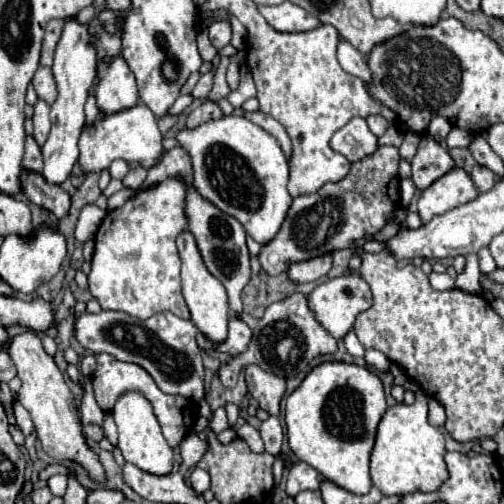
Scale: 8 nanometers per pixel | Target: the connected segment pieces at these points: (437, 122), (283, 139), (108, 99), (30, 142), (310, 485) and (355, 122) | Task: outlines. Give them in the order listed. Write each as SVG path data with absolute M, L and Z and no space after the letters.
M436 116L436 118L430 122L430 126L428 126L428 134L430 134L436 142L444 142L446 136L450 134L450 130L452 130L452 124L450 124L446 118L442 118L442 116Z
M246 112L244 116L246 116L248 120L252 120L254 124L258 124L260 128L264 128L268 134L272 134L272 136L278 140L284 156L290 160L290 156L292 156L292 142L290 142L290 138L288 138L286 130L280 126L280 122L276 122L272 116L268 116L268 114L264 114L264 112Z
M114 56L108 62L98 62L96 74L98 84L94 96L98 100L98 108L104 114L114 114L116 110L138 104L136 78L122 56Z
M26 136L24 147L24 160L22 160L22 166L28 168L28 170L36 170L36 172L40 172L40 170L42 170L42 164L44 164L40 146L36 144L36 140L34 140L32 136Z
M296 462L290 466L286 494L296 496L300 490L316 490L320 486L320 474L306 462Z
M356 116L346 126L342 126L330 140L330 148L334 152L340 152L350 162L356 162L364 156L370 156L376 152L376 136L370 132L364 118Z

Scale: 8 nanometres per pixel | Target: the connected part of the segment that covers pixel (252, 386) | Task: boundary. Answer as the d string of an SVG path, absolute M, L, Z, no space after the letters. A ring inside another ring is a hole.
M250 364L246 368L246 384L262 410L272 416L280 414L280 400L286 392L286 378L270 374L256 364Z

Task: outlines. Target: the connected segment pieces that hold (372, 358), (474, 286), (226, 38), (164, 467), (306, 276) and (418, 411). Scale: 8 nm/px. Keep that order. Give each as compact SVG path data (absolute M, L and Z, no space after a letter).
M368 348L366 354L364 354L364 358L366 358L366 362L368 362L370 366L376 366L378 370L388 370L390 360L388 360L380 350L376 350L376 348Z
M474 254L466 256L466 266L464 270L458 274L456 278L456 288L470 292L470 294L480 294L480 268L478 268L478 258L474 258Z
M216 20L210 24L210 40L212 44L220 50L224 48L226 44L230 44L230 38L232 38L232 26L228 20Z
M140 392L120 394L120 398L116 400L116 406L112 410L112 416L118 426L118 448L122 450L124 460L136 464L140 470L146 470L150 474L158 474L158 476L170 474L172 448L166 444L158 418L152 410L152 404L144 398L144 394L140 394Z
M332 252L304 260L304 262L296 262L288 268L288 274L294 282L312 282L326 276L330 268L332 268Z
M418 390L416 392L416 402L412 406L408 404L394 404L386 410L386 414L382 416L380 424L378 424L378 432L376 432L376 444L372 448L372 456L370 456L370 476L374 486L382 492L382 494L412 494L412 492L432 492L440 488L440 482L444 482L448 478L448 470L446 470L446 462L444 462L444 434L440 428L434 428L428 422L428 396L426 392Z

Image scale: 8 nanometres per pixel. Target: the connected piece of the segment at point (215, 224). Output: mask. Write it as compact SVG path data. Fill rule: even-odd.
M188 190L188 202L186 202L186 216L188 216L188 230L194 234L200 254L204 258L206 268L210 270L210 274L214 278L218 278L226 292L228 292L228 300L230 300L230 308L238 314L242 312L242 290L244 286L250 282L250 254L246 248L246 230L242 228L242 224L230 216L224 214L222 210L218 210L216 206L212 206L210 202L206 202L196 190ZM244 252L244 260L242 258Z

